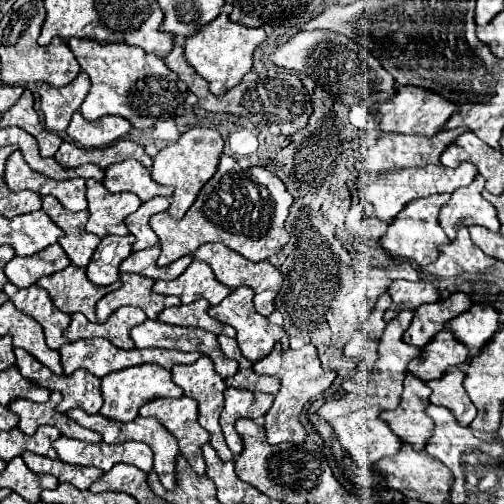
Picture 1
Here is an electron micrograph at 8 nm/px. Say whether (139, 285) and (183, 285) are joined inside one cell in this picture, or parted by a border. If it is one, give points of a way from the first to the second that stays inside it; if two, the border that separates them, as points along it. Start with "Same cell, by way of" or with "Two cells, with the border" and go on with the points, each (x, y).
Two cells, with the border (155, 281), (152, 290), (156, 294), (164, 296), (178, 296), (178, 298), (180, 298), (181, 300), (181, 304)

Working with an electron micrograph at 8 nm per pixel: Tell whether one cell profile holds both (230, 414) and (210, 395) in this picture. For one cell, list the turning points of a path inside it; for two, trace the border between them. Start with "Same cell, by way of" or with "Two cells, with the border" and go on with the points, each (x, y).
Two cells, with the border (227, 387), (227, 390), (224, 392), (225, 406), (219, 423), (226, 442), (235, 457)

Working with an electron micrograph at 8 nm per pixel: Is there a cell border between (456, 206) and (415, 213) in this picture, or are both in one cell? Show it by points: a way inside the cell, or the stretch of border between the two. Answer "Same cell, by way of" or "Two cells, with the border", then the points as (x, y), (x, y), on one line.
Two cells, with the border (451, 195), (448, 202), (442, 206), (439, 215), (440, 224), (451, 241)

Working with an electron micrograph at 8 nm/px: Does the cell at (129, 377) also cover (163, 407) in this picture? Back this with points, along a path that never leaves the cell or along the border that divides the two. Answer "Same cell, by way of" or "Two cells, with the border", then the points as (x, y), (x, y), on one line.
Two cells, with the border (139, 415), (140, 408), (144, 406), (146, 402), (151, 402), (152, 400), (157, 400), (161, 397), (179, 398), (185, 395)

